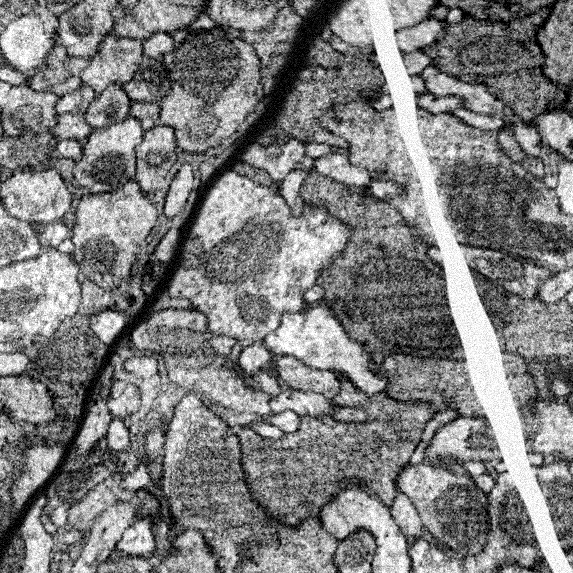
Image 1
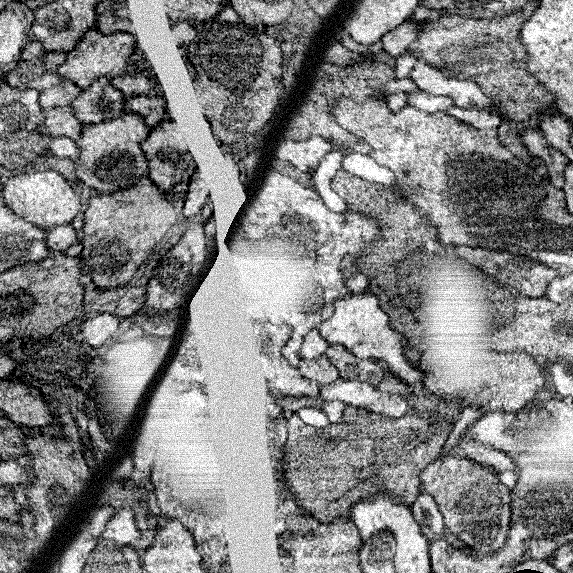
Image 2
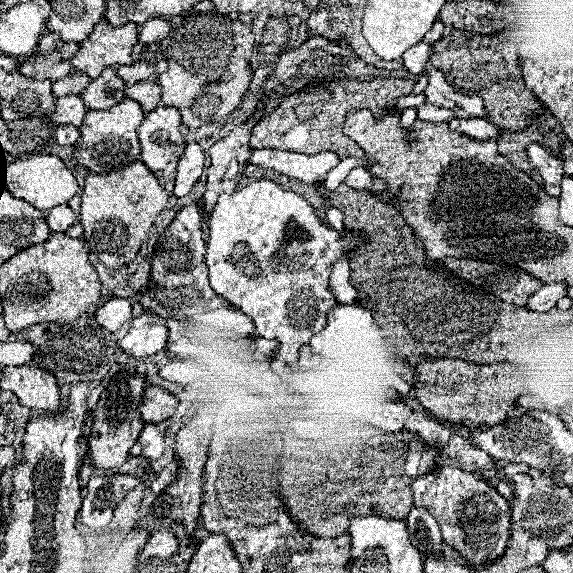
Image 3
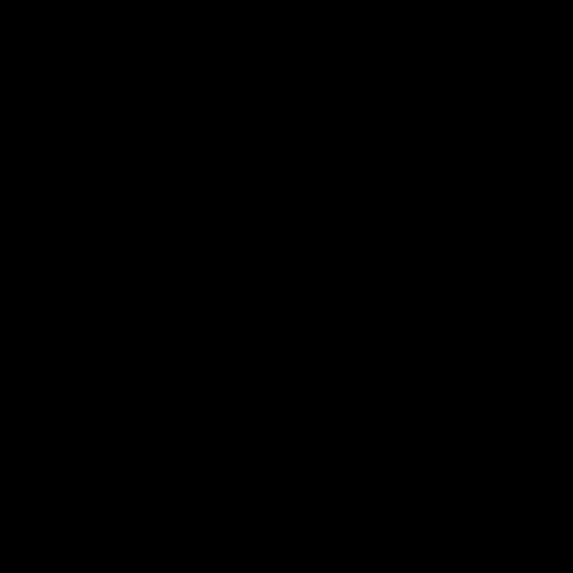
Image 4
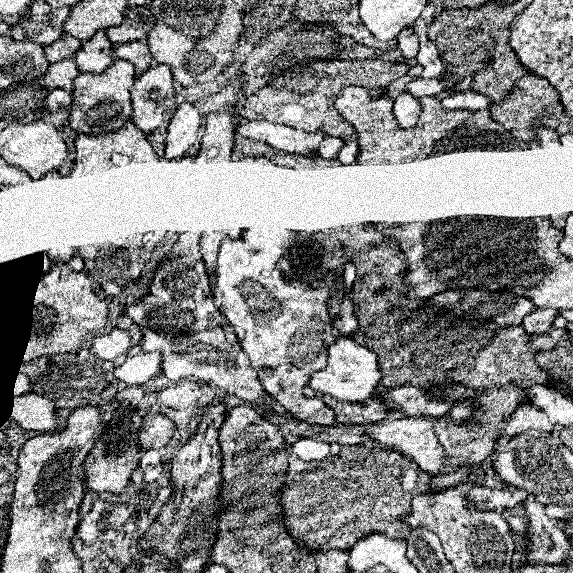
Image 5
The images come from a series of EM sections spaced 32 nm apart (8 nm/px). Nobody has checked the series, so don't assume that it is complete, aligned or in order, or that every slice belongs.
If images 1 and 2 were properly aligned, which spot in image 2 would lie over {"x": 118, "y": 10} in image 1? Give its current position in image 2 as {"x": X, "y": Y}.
{"x": 106, "y": 5}

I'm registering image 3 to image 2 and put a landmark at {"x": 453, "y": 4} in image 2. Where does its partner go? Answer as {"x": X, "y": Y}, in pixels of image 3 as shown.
{"x": 465, "y": 20}

